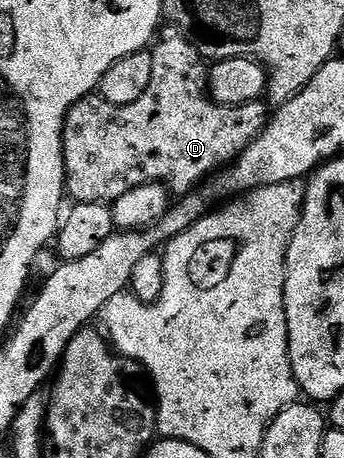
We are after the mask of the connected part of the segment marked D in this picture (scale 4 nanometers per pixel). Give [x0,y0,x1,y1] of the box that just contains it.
[63,25,269,204]

